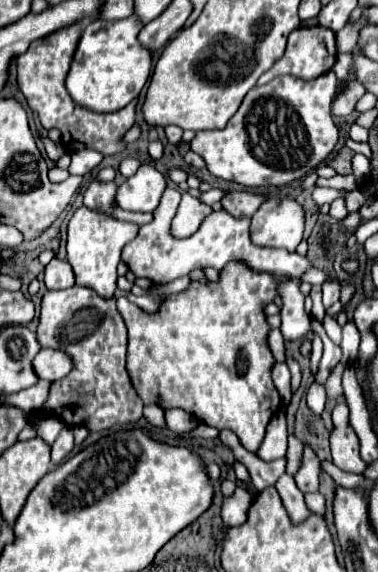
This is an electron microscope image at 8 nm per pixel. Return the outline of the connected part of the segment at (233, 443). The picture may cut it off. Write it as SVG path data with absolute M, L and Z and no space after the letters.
M221 430L221 432L219 432L219 438L221 438L223 444L227 444L227 446L233 450L235 460L247 468L252 482L258 491L275 485L280 476L285 473L286 457L281 458L284 459L284 463L279 460L263 462L259 456L247 452L247 450L239 444L237 436L235 436L231 430Z

